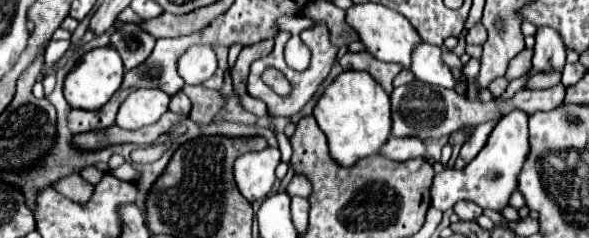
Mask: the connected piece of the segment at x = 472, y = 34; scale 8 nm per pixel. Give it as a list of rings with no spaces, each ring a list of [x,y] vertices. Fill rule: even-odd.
[[[477,22],[471,30],[467,30],[467,42],[473,42],[473,44],[485,44],[487,40],[487,30],[481,22]]]

